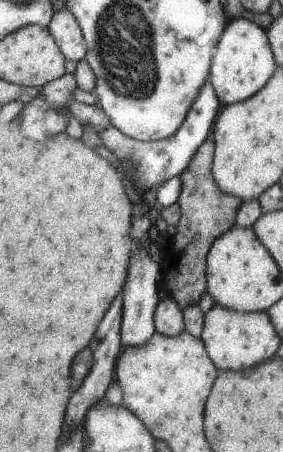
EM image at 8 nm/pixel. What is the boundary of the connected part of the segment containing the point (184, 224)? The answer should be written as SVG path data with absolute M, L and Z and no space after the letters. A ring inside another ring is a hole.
M206 136L178 175L181 185L176 201L179 205L179 220L174 225L175 234L169 237L167 261L162 264L161 279L164 279L164 285L168 287L166 294L181 310L190 304L197 305L201 293L205 291L207 251L219 235L234 226L235 213L241 202L240 198L225 194L216 185L211 174L212 147L212 137Z

